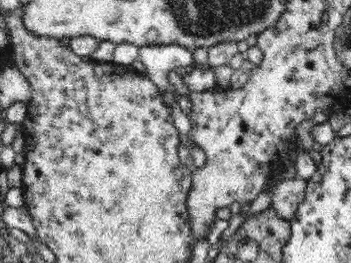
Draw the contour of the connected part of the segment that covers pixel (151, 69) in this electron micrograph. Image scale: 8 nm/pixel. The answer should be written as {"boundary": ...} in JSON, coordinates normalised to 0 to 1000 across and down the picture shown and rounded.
{"boundary":[[[510,167],[405,179],[399,194],[405,240],[410,240],[410,259],[416,259],[419,297],[456,342],[487,350],[516,422],[536,445],[550,422],[538,361],[510,354],[484,316],[473,281],[504,251],[521,251],[524,259],[538,251],[547,259],[556,240],[564,240],[556,232],[550,205],[553,194]]]}

